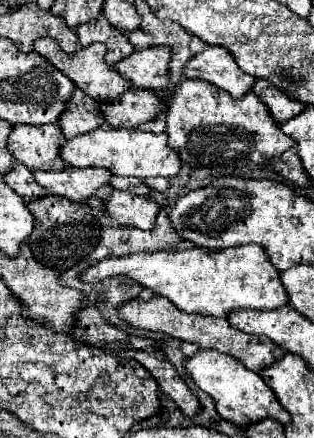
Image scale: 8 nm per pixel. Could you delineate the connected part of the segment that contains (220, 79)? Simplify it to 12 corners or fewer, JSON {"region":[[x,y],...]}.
{"region":[[206,46],[184,66],[240,98],[254,84],[220,46]]}

